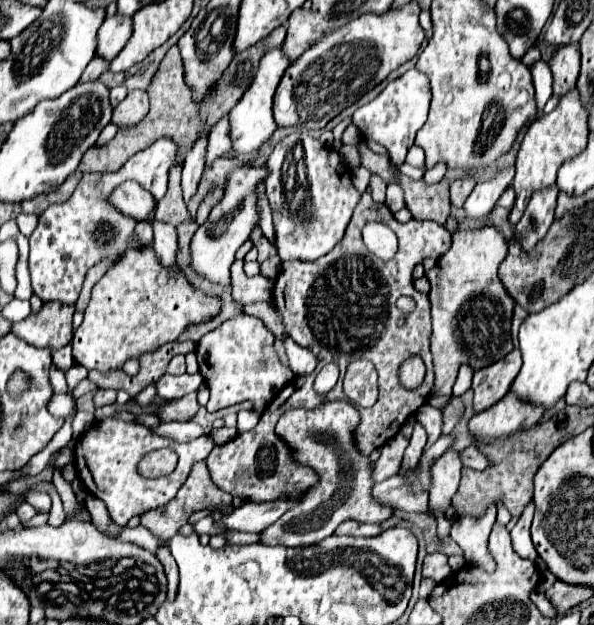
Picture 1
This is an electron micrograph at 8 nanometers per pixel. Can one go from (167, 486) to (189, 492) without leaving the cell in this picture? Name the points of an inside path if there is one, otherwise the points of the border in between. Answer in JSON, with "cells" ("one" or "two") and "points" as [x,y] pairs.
{"cells":"two","points":[[139,516],[150,509],[163,507],[166,503],[169,503],[178,494],[180,487],[186,482],[192,465],[198,461],[205,461]]}

